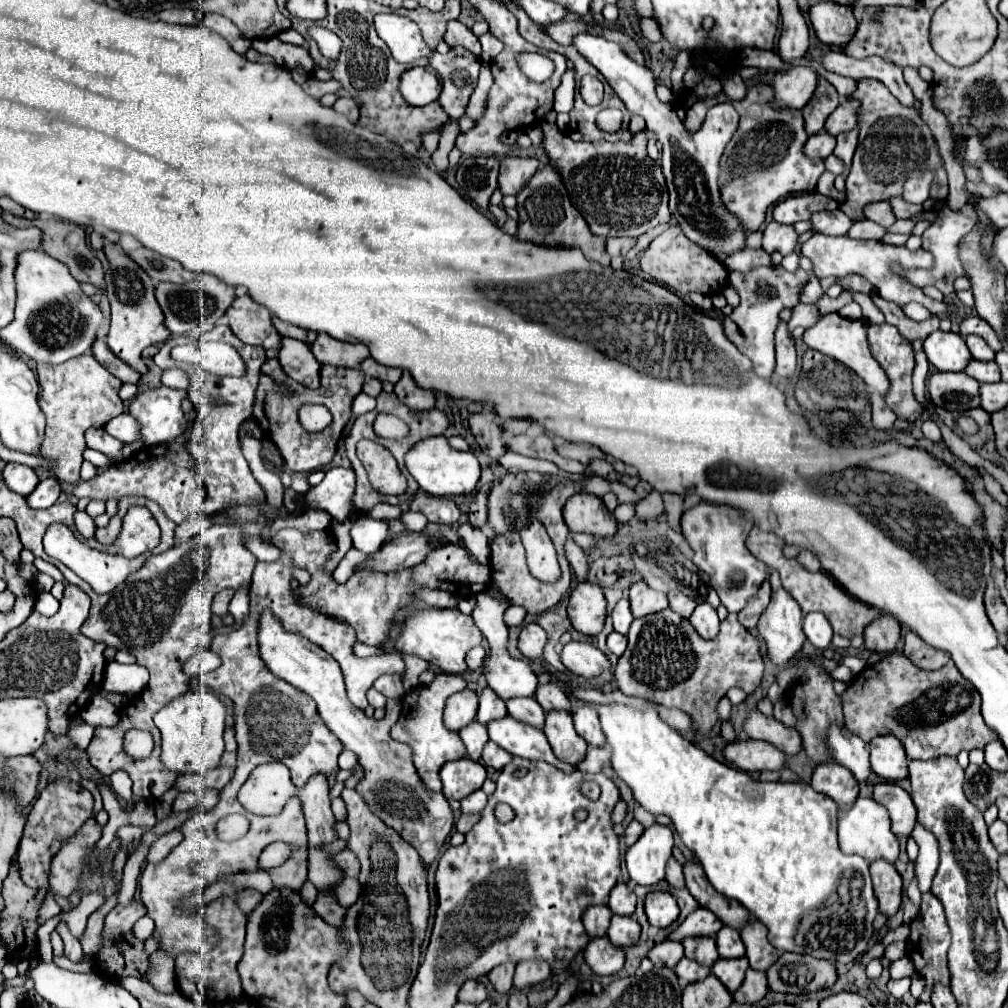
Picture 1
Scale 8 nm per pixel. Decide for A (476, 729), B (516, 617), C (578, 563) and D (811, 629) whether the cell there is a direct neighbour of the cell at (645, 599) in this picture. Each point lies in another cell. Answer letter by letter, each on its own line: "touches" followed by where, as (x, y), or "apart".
A: apart
B: apart
C: apart
D: apart

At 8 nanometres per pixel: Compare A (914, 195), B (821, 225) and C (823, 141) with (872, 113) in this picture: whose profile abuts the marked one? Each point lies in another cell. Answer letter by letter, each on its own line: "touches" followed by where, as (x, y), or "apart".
A: touches (920, 176)
B: touches (846, 214)
C: apart

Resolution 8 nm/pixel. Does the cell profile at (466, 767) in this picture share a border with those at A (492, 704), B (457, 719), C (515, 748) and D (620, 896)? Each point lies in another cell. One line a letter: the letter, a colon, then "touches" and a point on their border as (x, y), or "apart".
A: apart
B: apart
C: apart
D: apart

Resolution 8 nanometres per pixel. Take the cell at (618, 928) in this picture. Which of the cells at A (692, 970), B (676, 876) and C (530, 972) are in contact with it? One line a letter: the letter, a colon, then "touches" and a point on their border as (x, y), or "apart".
A: apart
B: apart
C: apart

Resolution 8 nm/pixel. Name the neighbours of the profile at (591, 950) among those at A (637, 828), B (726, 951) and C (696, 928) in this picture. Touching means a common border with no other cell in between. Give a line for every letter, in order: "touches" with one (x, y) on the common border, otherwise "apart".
A: apart
B: apart
C: apart

